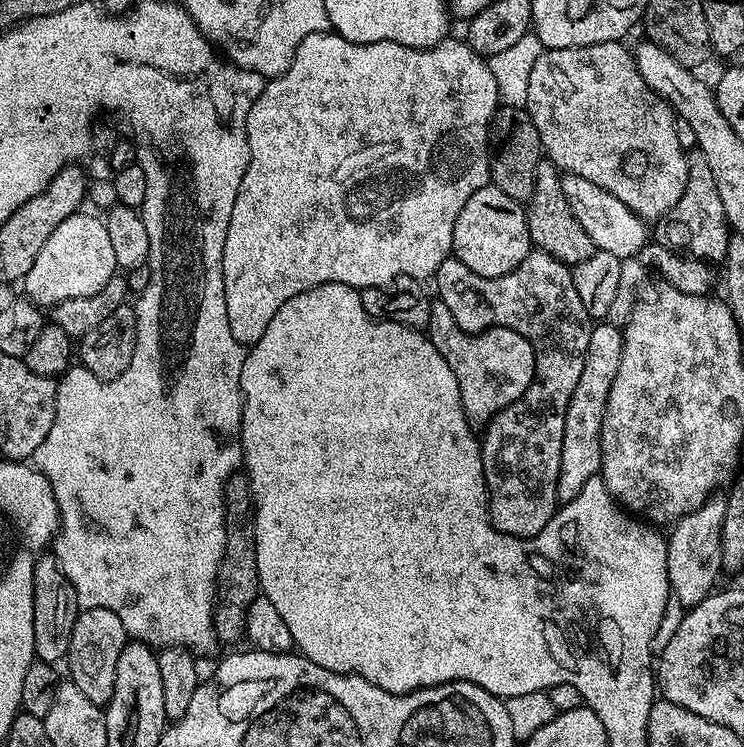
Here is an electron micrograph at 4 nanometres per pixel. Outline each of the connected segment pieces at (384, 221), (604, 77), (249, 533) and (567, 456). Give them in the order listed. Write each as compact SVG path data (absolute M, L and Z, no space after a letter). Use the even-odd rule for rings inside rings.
M331 30L315 32L302 38L288 69L265 83L246 118L250 162L246 166L242 186L238 186L230 226L226 230L226 242L222 246L226 318L230 322L230 334L234 334L240 344L256 344L266 332L266 326L270 326L270 318L278 314L278 306L282 306L282 302L296 292L305 292L319 284L345 284L359 290L391 284L399 276L424 282L427 276L428 279L435 277L438 266L453 255L454 222L458 214L462 214L462 206L466 206L470 194L485 187L490 180L488 126L496 113L500 95L487 59L479 56L463 39L452 39L442 39L433 48L411 48L394 38L356 44Z
M602 42L594 46L547 49L538 58L538 62L534 62L534 70L530 70L530 90L528 91L526 110L530 114L530 118L540 135L540 146L543 155L551 160L561 173L581 176L590 182L594 182L594 186L602 186L602 190L614 194L614 198L618 198L618 202L626 202L628 209L640 217L641 220L656 222L659 221L661 216L672 211L673 206L678 202L678 198L682 198L682 190L686 190L688 152L678 144L675 133L676 113L673 112L667 100L663 100L658 93L650 90L650 86L646 86L642 74L636 68L633 53L629 49L627 52L623 48L624 46L620 42Z
M233 474L224 484L224 529L226 544L220 569L216 575L216 603L212 610L212 625L217 641L232 644L244 636L246 610L254 598L261 595L258 566L256 565L256 538L254 535L254 501L248 478Z
M596 322L592 324L590 342L586 346L586 358L582 366L582 374L578 377L578 386L574 386L574 394L570 398L570 406L566 410L566 426L562 434L562 462L558 474L558 490L556 499L567 502L575 498L582 486L600 474L602 462L602 418L606 414L606 402L610 394L610 386L614 386L614 374L618 374L618 362L622 362L622 346L624 334L620 324Z

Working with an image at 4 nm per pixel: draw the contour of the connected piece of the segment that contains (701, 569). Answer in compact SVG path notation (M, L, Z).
M713 494L694 511L686 513L671 525L667 533L668 553L666 554L666 570L670 596L681 609L687 610L701 604L706 597L712 595L717 587L716 579L722 575L722 542L720 527L722 518L726 518L726 502L724 496Z

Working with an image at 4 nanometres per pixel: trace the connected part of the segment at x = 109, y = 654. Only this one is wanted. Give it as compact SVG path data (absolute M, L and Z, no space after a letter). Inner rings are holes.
M85 608L77 611L66 657L67 675L78 686L78 690L82 690L86 698L90 698L90 702L101 706L108 703L114 690L114 666L118 664L118 654L124 649L125 643L122 618L118 618L114 610Z

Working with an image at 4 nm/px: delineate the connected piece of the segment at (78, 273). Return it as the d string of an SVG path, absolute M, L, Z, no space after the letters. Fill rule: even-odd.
M75 212L70 218L58 222L54 232L38 250L38 258L34 258L34 264L22 281L23 295L33 304L51 306L66 302L66 298L86 298L90 294L98 294L98 290L102 290L117 275L114 245L110 242L110 234L106 234L103 219L99 215L87 216L86 212Z

